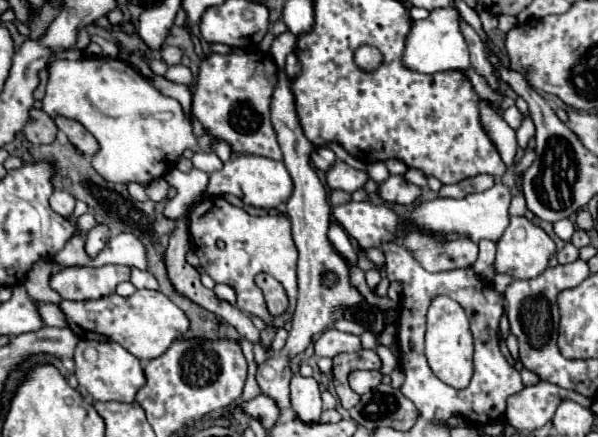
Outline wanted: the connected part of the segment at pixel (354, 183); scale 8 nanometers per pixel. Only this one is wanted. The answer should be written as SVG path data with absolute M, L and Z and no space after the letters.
M335 161L329 171L325 173L325 181L331 189L343 189L347 193L353 193L357 189L361 189L367 181L367 173L349 167L343 161Z

